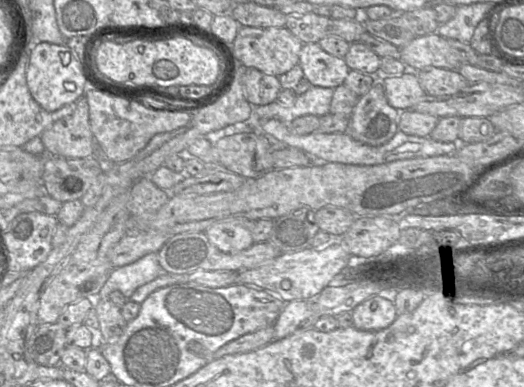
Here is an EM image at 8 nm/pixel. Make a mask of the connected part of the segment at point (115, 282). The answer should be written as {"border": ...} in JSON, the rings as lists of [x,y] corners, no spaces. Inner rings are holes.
{"border":[[[149,253],[137,261],[114,268],[101,288],[98,298],[109,298],[111,292],[120,291],[129,300],[134,291],[160,276],[163,271],[158,261],[158,253]]]}

